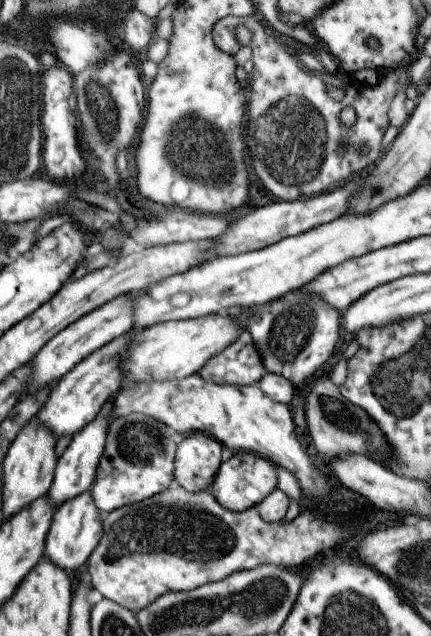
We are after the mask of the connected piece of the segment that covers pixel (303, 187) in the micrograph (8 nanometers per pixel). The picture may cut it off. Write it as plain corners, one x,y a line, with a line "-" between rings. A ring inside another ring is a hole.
227,16
217,20
211,28
213,43
223,51
235,53
240,48
235,33
237,26
246,27
251,33
248,45
252,51
250,59
253,62
253,69
257,70
257,77
254,80
251,79
249,87
247,125
245,125
247,141
245,143
247,143
247,149
253,159
255,175
259,177
263,187
275,195
279,202
295,201
296,198
315,197
317,194
330,192
360,174
359,167
363,167
363,165
361,165
361,161
357,163
357,145
361,145
361,143
367,145
364,172
370,170
383,154
381,137
389,125
388,109
397,91
397,76
401,71
407,72
408,68
387,71
387,73
381,74
378,83
372,86
357,82
353,77
343,76
334,68
328,69
328,72
325,70
312,72
305,69
296,56
289,55
283,47
275,43
273,38
267,36
254,16
242,18
-
329,85
343,89
344,94
341,100
335,101
327,95
325,89
-
346,105
350,105
355,112
356,118
352,126
344,126
339,122
339,111
-
339,146
344,147
341,154
336,153

